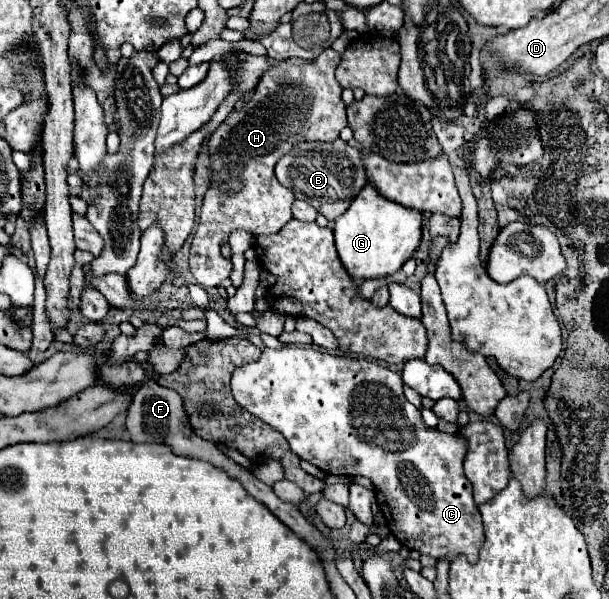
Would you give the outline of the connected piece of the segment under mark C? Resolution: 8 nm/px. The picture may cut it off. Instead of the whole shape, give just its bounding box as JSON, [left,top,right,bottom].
[231,346,485,562]

